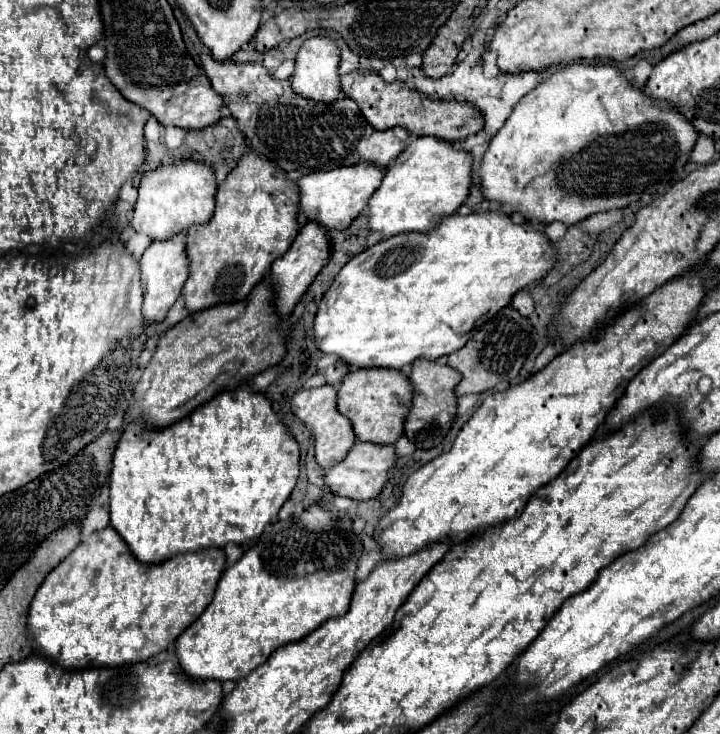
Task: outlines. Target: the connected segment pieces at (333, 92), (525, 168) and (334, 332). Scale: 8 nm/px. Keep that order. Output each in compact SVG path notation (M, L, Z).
M315 36L303 42L295 58L295 74L291 76L291 86L303 98L313 98L317 102L335 102L341 94L339 84L339 46L327 36Z
M567 64L565 68L555 70L551 76L547 76L537 88L533 88L527 96L523 96L517 106L513 108L513 114L507 118L505 126L495 134L495 138L489 144L489 150L483 156L483 164L481 164L481 182L483 182L483 194L487 200L491 202L501 202L503 208L507 208L513 214L521 214L525 220L537 220L537 222L563 222L567 226L577 224L585 218L589 218L591 214L597 212L607 212L613 208L625 208L631 202L645 198L651 198L659 192L663 192L663 188L671 186L673 182L677 182L683 176L683 170L691 158L691 150L697 142L697 132L693 130L691 122L685 122L685 118L681 118L681 114L677 114L675 110L669 110L669 106L661 106L661 102L653 102L653 98L645 98L645 92L641 92L639 86L633 84L633 80L629 80L623 72L619 72L615 66L611 64Z
M501 210L471 212L467 216L461 216L461 214L443 216L443 222L439 222L431 232L403 232L403 234L397 234L393 238L381 240L379 244L363 250L361 254L357 254L355 258L351 258L343 266L343 270L337 274L335 282L325 292L325 296L319 304L319 312L315 318L315 346L325 354L337 354L349 366L359 366L359 368L395 368L395 370L401 370L405 364L411 364L417 358L437 360L441 356L447 356L447 354L463 348L465 342L469 340L471 330L475 328L475 322L481 316L485 316L487 312L493 312L493 314L501 312L505 306L511 304L513 296L519 290L527 288L529 284L533 284L537 280L543 280L549 274L549 270L555 266L555 262L557 262L557 250L553 250L551 240L541 230L533 228L529 222L513 224L511 218Z

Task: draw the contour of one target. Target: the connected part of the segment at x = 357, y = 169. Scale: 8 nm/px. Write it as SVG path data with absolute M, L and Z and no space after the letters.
M341 166L329 172L307 174L297 182L301 190L299 208L307 214L307 220L317 220L329 230L345 230L365 210L373 190L381 186L383 174L383 166Z

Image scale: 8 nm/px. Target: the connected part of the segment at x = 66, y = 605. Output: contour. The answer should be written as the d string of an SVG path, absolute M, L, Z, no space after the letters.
M107 526L87 536L65 560L61 560L37 590L29 612L29 636L35 640L37 652L51 656L61 668L97 668L143 662L167 650L177 636L191 626L213 600L217 582L225 570L225 550L209 548L199 552L177 554L161 564L145 568L125 540Z

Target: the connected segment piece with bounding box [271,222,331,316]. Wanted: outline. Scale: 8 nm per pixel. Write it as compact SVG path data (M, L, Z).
M307 222L297 238L293 240L293 244L289 246L289 250L277 258L271 266L271 278L277 284L277 310L281 316L291 314L291 310L295 308L295 304L301 300L301 296L305 294L307 286L315 280L315 276L321 272L321 268L329 262L329 254L331 254L331 244L327 238L327 230L321 230L321 226L313 226L313 222Z

